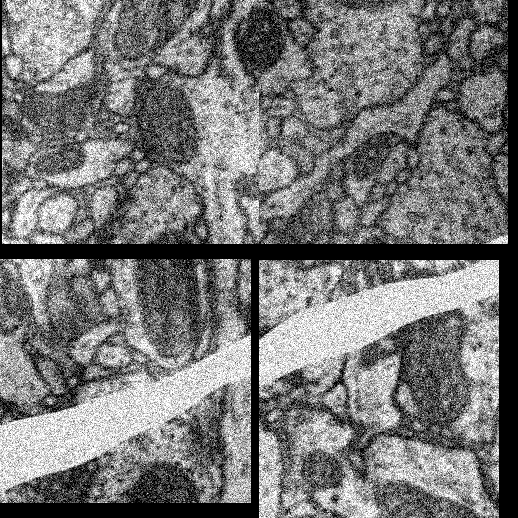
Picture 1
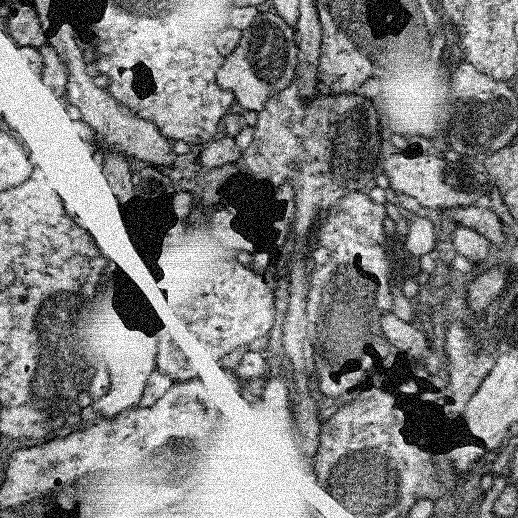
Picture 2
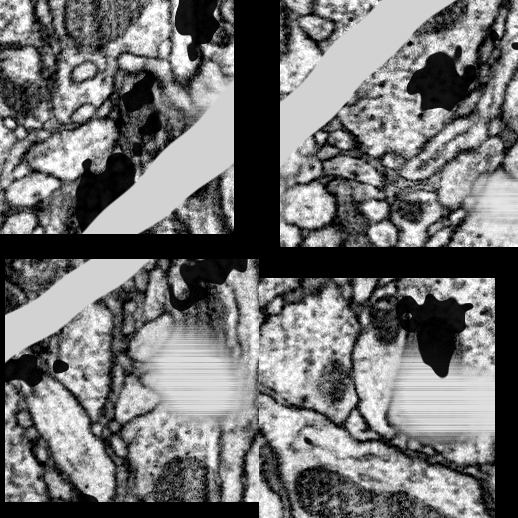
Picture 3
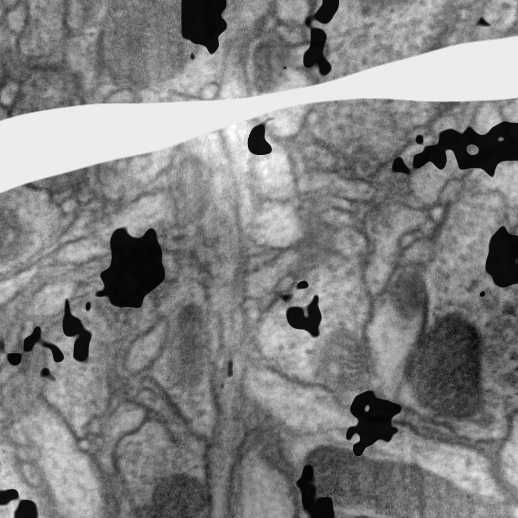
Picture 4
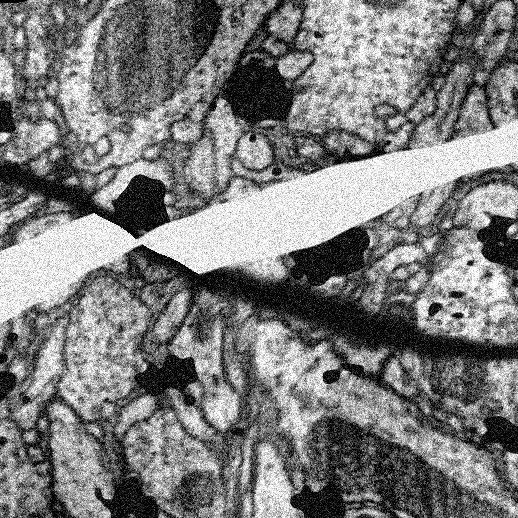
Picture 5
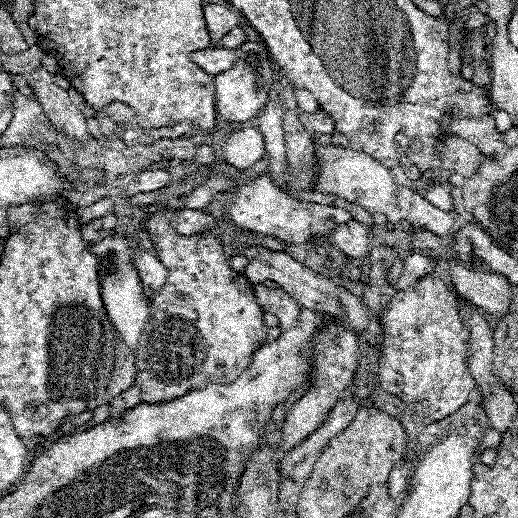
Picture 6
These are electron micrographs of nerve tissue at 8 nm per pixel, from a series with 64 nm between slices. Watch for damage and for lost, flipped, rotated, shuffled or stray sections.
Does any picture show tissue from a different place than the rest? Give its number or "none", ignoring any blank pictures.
none

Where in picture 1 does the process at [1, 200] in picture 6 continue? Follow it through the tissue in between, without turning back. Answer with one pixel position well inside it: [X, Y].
[482, 95]

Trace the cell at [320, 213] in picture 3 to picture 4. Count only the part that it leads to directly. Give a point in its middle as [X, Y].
[276, 225]

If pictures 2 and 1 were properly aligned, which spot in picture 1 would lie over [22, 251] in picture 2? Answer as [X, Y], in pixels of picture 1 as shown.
[469, 204]

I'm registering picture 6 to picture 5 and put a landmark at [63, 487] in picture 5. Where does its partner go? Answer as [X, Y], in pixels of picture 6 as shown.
[460, 489]

